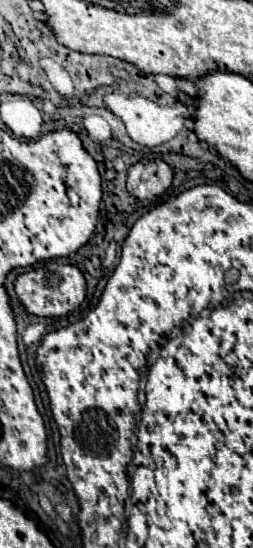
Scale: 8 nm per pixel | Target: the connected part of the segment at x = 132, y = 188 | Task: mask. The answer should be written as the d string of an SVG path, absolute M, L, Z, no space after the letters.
M161 161L135 163L127 171L127 191L137 199L155 199L167 191L173 181L171 167Z

